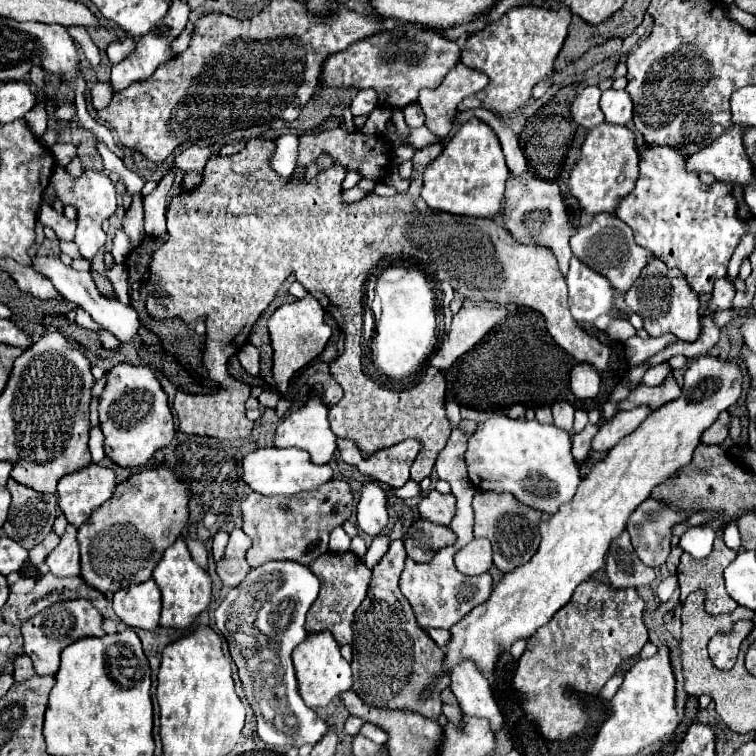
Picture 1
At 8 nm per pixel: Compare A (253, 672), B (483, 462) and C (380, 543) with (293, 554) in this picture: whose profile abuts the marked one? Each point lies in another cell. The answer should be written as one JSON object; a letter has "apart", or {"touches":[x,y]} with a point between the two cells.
{"A":{"touches":[281,560]},"B":"apart","C":"apart"}

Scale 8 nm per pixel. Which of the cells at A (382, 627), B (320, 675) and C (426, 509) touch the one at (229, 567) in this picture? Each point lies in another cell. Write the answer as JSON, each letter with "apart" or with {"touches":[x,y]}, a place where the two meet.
{"A":"apart","B":"apart","C":"apart"}

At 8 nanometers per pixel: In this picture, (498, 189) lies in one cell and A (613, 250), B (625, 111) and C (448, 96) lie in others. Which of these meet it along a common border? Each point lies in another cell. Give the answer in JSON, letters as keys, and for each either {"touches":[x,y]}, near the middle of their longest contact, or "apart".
{"A":"apart","B":"apart","C":{"touches":[451,135]}}

